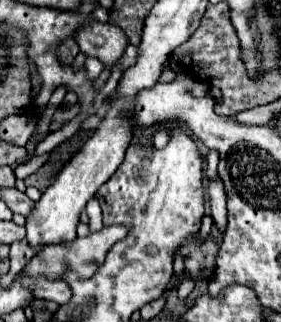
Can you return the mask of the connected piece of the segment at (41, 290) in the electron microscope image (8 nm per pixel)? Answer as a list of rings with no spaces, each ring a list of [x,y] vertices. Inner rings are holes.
[[[48,279],[34,281],[34,293],[38,299],[54,301],[58,305],[66,305],[72,297],[72,289],[66,281],[48,281]]]

